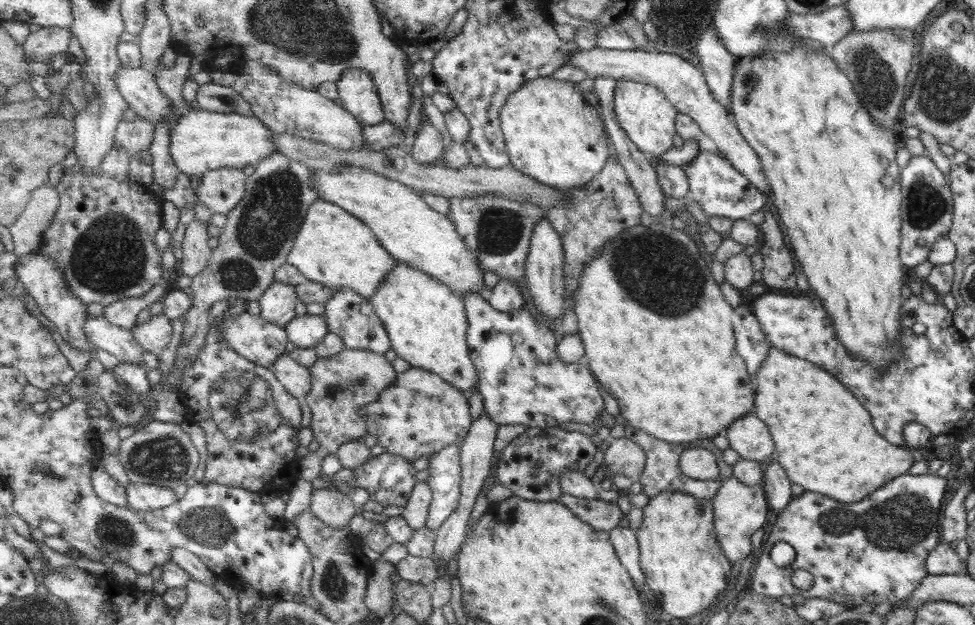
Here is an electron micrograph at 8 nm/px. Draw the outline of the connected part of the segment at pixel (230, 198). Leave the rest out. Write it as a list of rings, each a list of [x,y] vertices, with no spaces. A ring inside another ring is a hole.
[[[224,167],[208,171],[202,184],[196,188],[197,196],[212,214],[230,214],[248,194],[249,176],[244,169]]]

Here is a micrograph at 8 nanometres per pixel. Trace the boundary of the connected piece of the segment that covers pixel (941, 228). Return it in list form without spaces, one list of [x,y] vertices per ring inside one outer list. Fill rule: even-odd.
[[[926,154],[910,157],[908,165],[900,171],[901,187],[901,228],[902,238],[899,246],[900,262],[903,268],[912,273],[912,268],[928,260],[930,247],[938,237],[948,236],[952,226],[953,195],[949,179],[934,161]]]

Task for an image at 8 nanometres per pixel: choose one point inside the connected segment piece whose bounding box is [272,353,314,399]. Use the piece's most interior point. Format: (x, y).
(297, 378)

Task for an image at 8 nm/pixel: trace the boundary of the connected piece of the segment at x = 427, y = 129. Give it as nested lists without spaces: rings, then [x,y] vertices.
[[[424,115],[424,126],[416,134],[414,158],[424,166],[434,165],[441,162],[440,158],[445,154],[445,148],[440,130]]]

